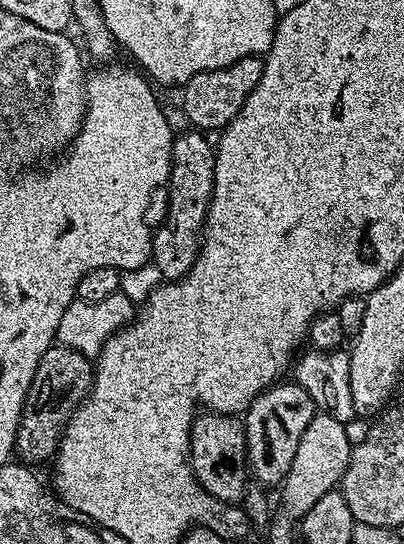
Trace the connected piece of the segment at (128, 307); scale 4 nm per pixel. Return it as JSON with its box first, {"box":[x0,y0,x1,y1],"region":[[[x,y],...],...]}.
{"box":[56,261,164,360],"region":[[[152,261],[147,262],[142,268],[130,268],[129,270],[120,271],[120,289],[114,296],[106,296],[106,300],[94,300],[93,302],[76,298],[68,305],[66,312],[62,312],[60,330],[56,333],[56,342],[66,348],[74,348],[74,352],[82,352],[82,356],[86,356],[90,360],[99,358],[102,348],[106,344],[106,340],[110,340],[110,336],[114,336],[119,330],[124,329],[125,326],[133,321],[134,306],[132,310],[132,302],[136,302],[135,304],[143,304],[164,281],[162,272],[158,272],[158,268]]]}

